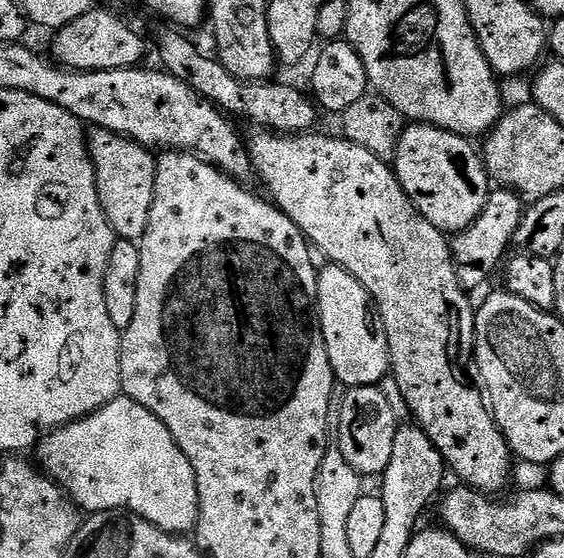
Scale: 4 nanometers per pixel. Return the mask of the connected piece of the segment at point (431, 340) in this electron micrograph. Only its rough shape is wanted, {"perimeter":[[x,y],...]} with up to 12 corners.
{"perimeter":[[256,130],[267,195],[362,282],[451,475],[514,457],[449,237],[343,135]]}

